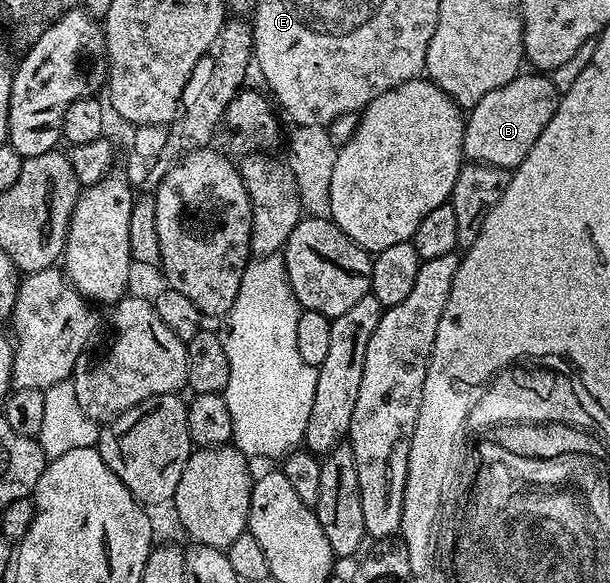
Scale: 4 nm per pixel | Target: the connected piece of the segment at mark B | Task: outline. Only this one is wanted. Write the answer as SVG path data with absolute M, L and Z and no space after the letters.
M541 72L518 74L503 84L503 88L487 92L487 96L483 96L483 100L468 111L463 136L464 157L470 162L486 162L512 171L527 156L527 152L531 152L535 140L539 140L560 103L561 94L552 77Z

